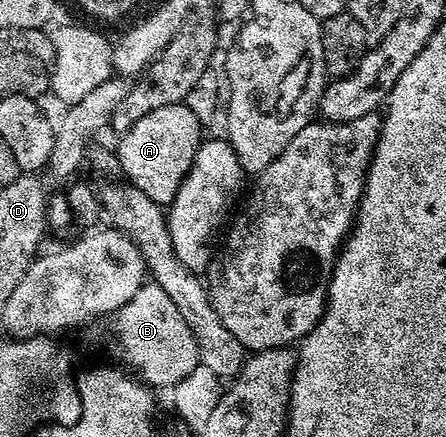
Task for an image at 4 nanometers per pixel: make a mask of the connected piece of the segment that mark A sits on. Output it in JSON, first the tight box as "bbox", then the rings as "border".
{"bbox":[114,102,202,208],"border":[[[184,102],[169,104],[165,106],[164,110],[157,108],[154,112],[147,113],[132,128],[119,135],[120,147],[116,146],[114,151],[121,162],[123,177],[128,177],[125,179],[130,180],[131,185],[146,192],[146,196],[150,196],[152,202],[157,202],[159,206],[165,208],[171,206],[182,180],[194,164],[194,156],[202,141],[200,131],[202,134],[202,125],[198,117],[194,116],[194,113]]]}

